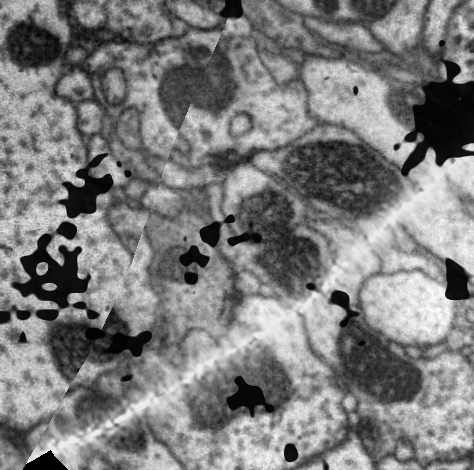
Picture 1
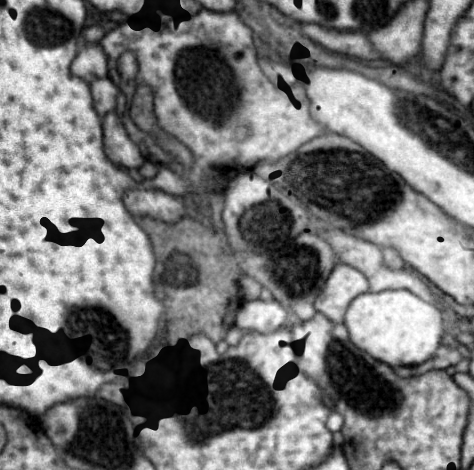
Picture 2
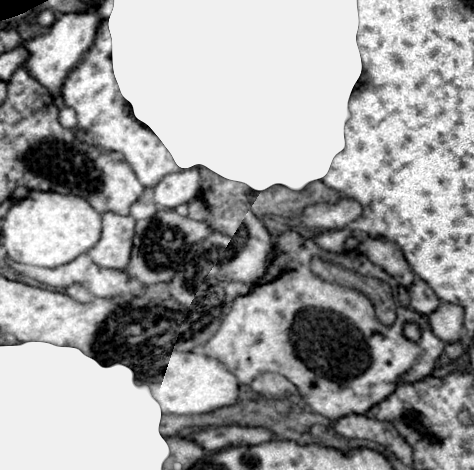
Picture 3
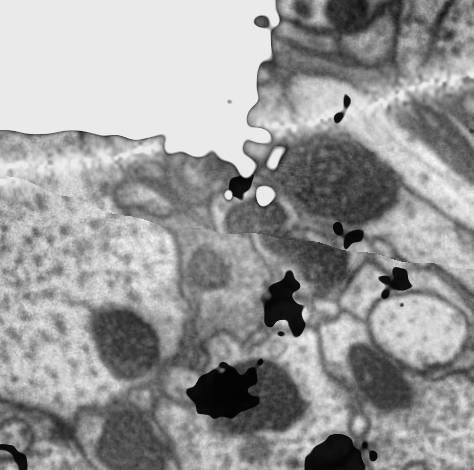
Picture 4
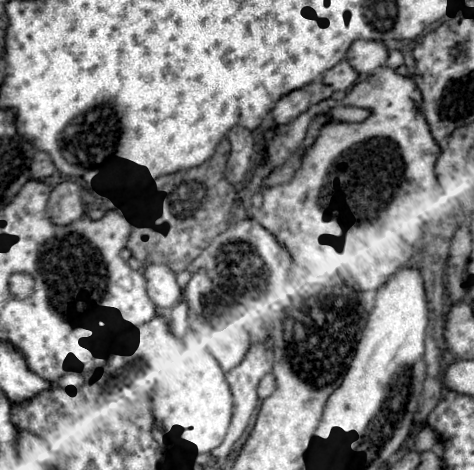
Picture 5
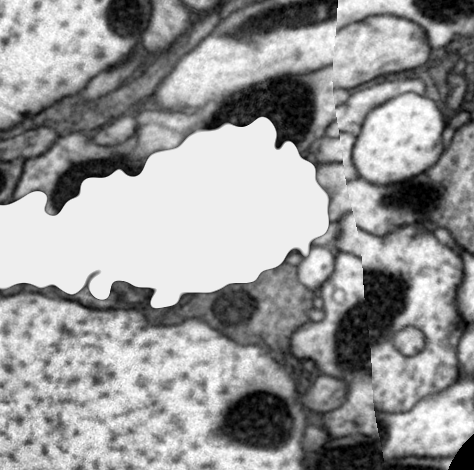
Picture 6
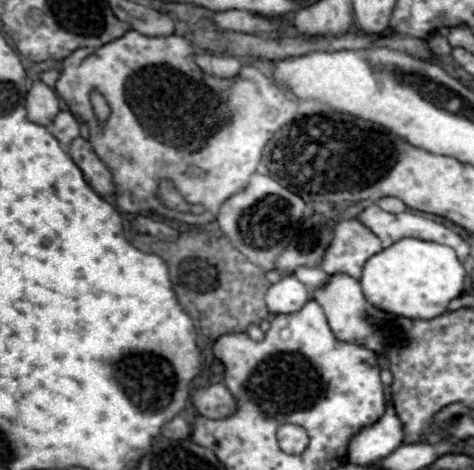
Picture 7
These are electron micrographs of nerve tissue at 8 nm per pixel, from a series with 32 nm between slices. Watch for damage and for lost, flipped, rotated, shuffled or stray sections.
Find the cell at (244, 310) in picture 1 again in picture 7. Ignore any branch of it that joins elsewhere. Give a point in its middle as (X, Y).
(290, 294)

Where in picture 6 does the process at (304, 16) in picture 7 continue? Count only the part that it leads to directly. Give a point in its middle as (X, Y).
(170, 19)

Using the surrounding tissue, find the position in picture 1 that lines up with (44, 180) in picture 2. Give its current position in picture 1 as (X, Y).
(30, 199)

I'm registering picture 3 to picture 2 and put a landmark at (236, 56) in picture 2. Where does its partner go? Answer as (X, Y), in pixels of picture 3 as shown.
(315, 383)

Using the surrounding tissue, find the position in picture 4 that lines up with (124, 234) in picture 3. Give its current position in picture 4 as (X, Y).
(353, 295)

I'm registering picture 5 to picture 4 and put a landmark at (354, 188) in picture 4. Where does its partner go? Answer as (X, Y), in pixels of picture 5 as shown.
(317, 343)

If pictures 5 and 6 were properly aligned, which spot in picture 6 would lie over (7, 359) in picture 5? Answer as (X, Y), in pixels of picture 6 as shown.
(473, 299)

